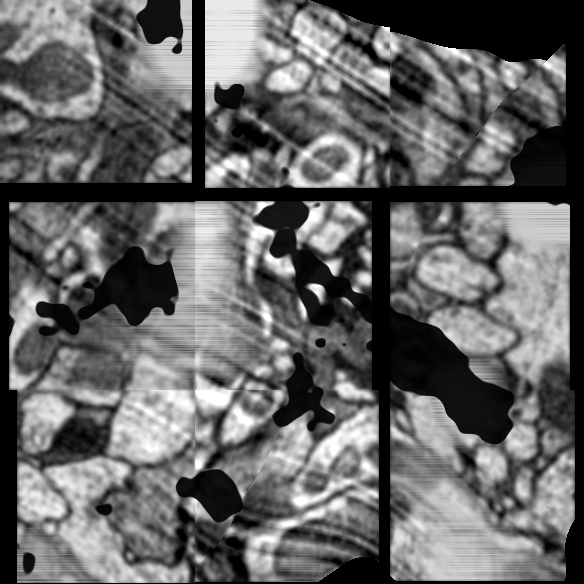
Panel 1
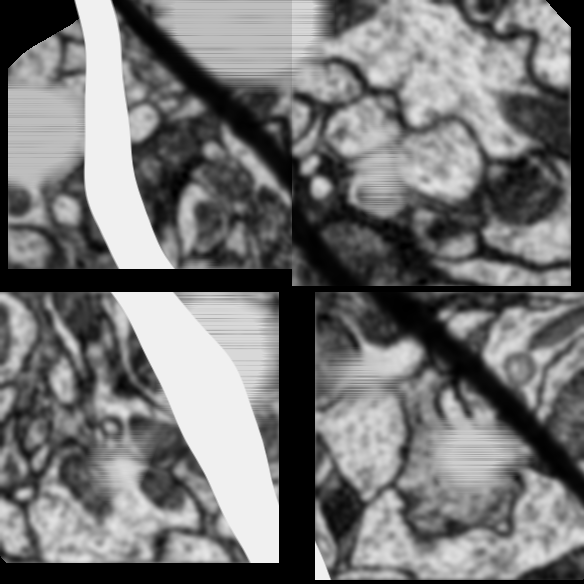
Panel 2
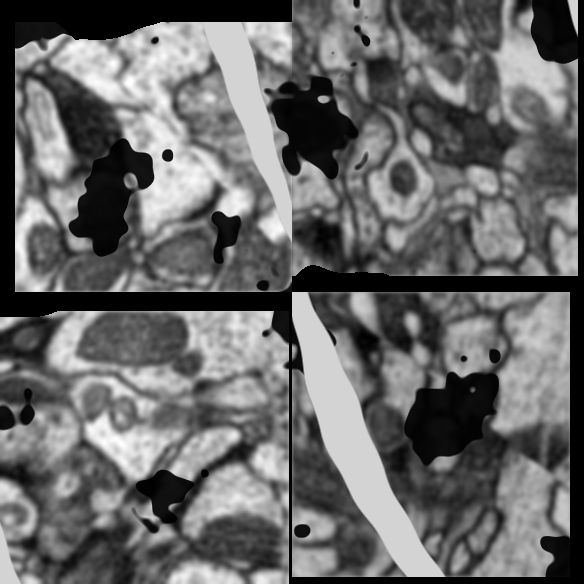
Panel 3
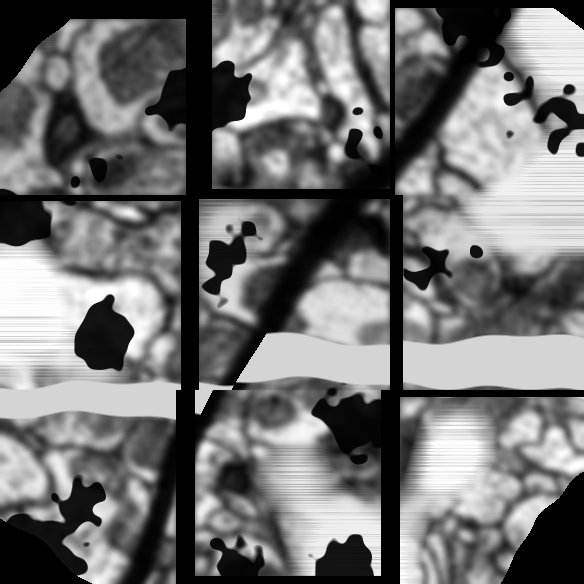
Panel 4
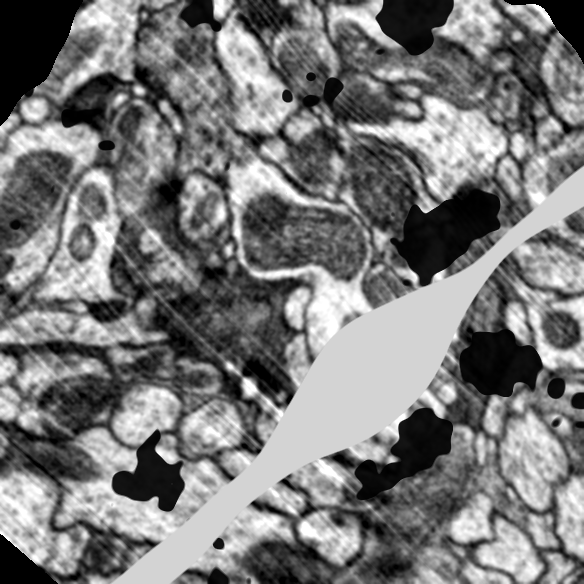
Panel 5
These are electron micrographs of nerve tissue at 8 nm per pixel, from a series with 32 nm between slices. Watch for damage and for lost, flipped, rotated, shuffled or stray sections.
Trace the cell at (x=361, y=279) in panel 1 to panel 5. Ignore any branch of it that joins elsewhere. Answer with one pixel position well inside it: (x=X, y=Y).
(x=250, y=389)

